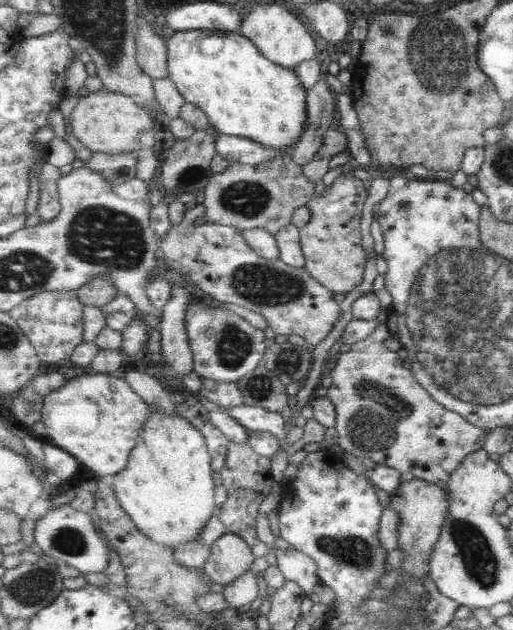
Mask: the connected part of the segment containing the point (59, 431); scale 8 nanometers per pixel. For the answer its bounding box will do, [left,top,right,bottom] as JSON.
[42,374,150,478]

